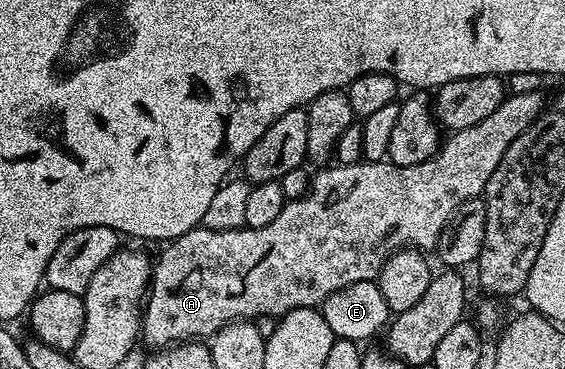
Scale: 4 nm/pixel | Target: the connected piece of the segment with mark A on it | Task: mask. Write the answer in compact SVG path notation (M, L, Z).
M517 92L506 95L505 101L499 105L483 122L475 122L475 126L467 126L467 130L459 130L452 133L438 147L437 152L427 162L419 162L419 166L395 166L388 162L371 160L359 164L337 164L336 166L325 166L320 169L321 172L312 177L309 181L307 194L298 200L290 200L279 210L279 214L270 222L269 225L262 228L237 228L237 229L211 229L198 226L192 228L190 232L183 232L177 240L170 240L164 245L161 257L156 257L153 274L149 278L149 290L143 301L143 344L149 347L149 350L160 350L170 346L176 346L182 342L197 342L202 338L211 338L223 326L233 323L235 320L255 320L260 315L271 315L276 318L287 315L291 310L296 308L317 308L325 303L325 300L331 294L351 286L355 282L367 282L368 280L376 281L384 266L385 261L389 259L394 252L401 249L418 249L429 250L436 249L439 238L447 226L449 219L463 206L463 202L476 200L484 193L487 182L491 174L495 174L495 166L503 162L503 154L507 154L507 146L523 134L541 117L541 113L546 111L547 96L541 92Z

